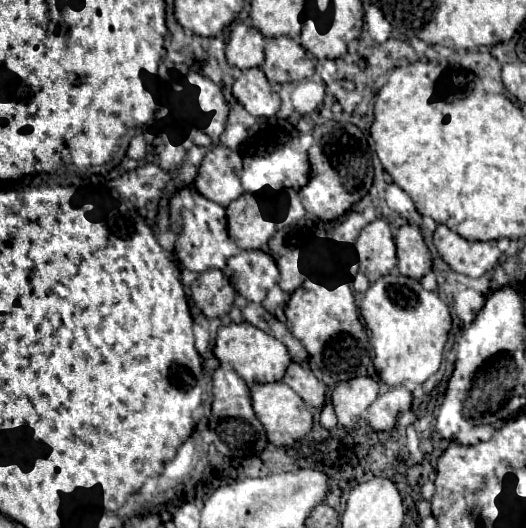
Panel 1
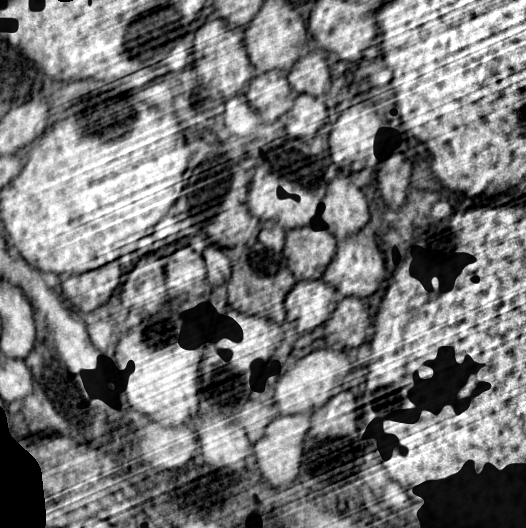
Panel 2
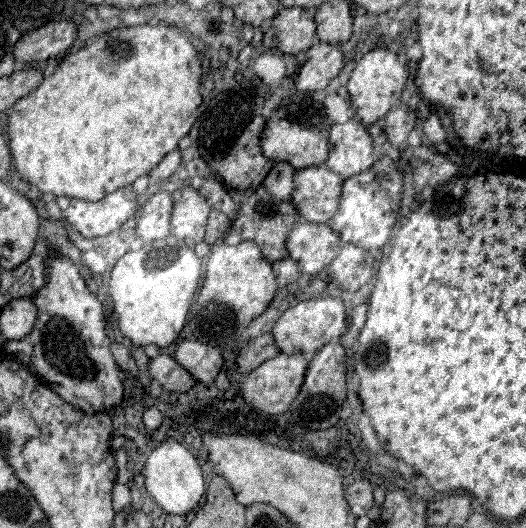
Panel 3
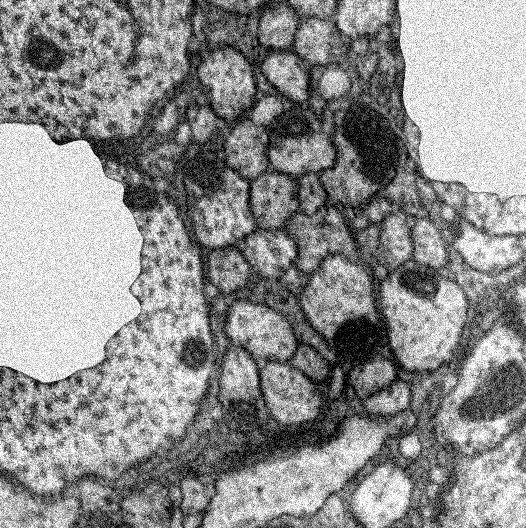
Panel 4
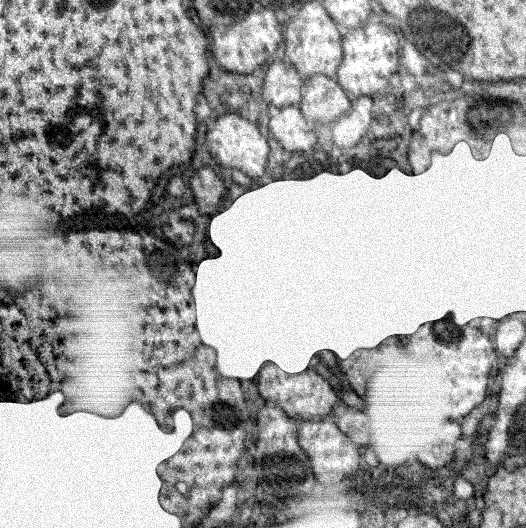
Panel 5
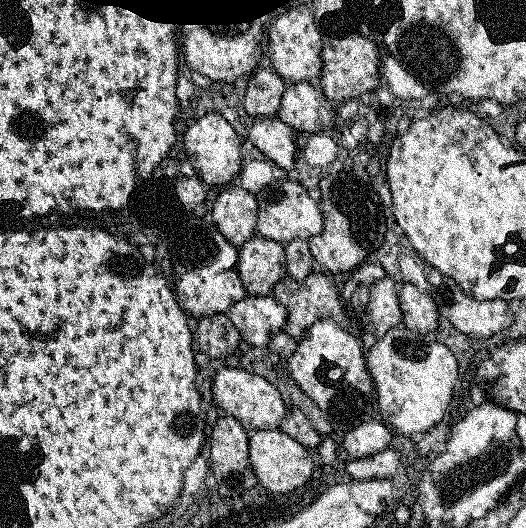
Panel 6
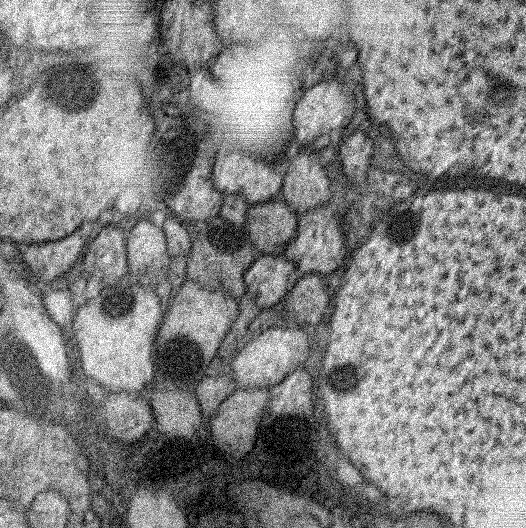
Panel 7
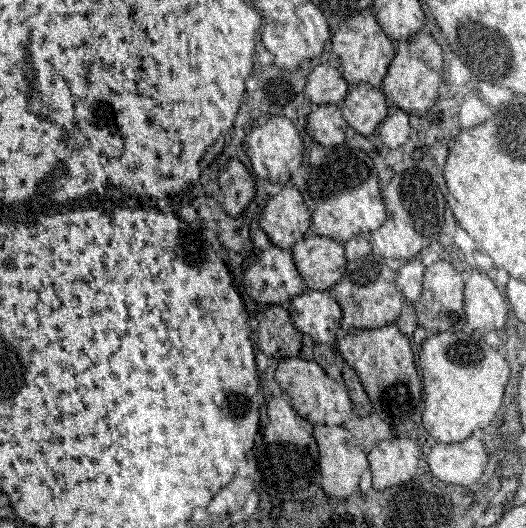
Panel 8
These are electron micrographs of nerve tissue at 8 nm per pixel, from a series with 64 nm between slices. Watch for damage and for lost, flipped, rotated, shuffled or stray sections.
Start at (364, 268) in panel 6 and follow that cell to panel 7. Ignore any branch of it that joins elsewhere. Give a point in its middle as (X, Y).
(178, 242)

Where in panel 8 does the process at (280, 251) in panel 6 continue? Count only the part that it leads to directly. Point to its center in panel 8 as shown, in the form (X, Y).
(322, 261)

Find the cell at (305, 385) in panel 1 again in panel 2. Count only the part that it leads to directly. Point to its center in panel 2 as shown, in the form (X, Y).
(254, 417)

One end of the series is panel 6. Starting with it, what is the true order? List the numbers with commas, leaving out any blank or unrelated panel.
6, 4, 3, 1, 5, 7, 2, 8

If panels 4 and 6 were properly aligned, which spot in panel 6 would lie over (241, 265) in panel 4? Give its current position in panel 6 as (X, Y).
(232, 335)

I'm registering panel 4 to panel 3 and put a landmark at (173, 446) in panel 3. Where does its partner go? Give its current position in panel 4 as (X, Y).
(383, 471)

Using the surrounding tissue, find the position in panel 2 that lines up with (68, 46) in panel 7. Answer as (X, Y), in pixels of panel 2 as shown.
(103, 74)

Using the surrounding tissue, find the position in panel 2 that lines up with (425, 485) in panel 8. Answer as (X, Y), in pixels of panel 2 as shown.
(193, 473)

